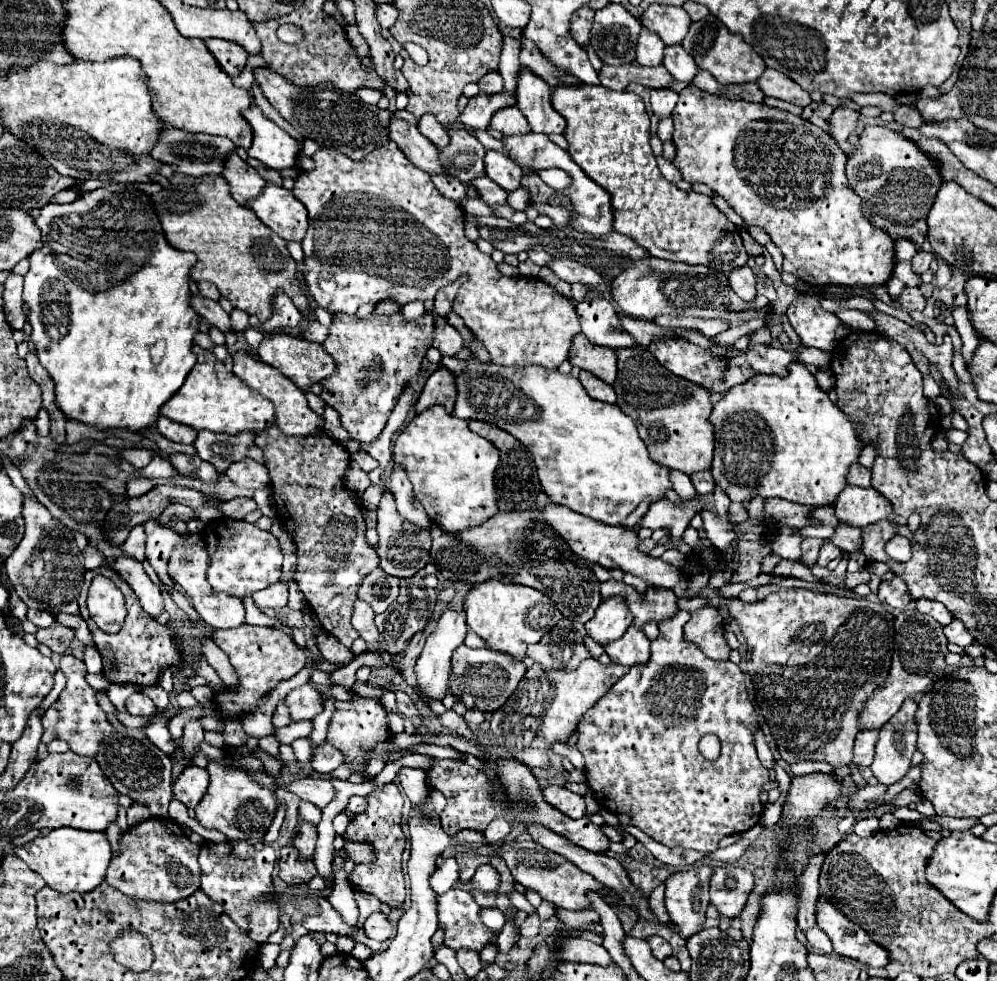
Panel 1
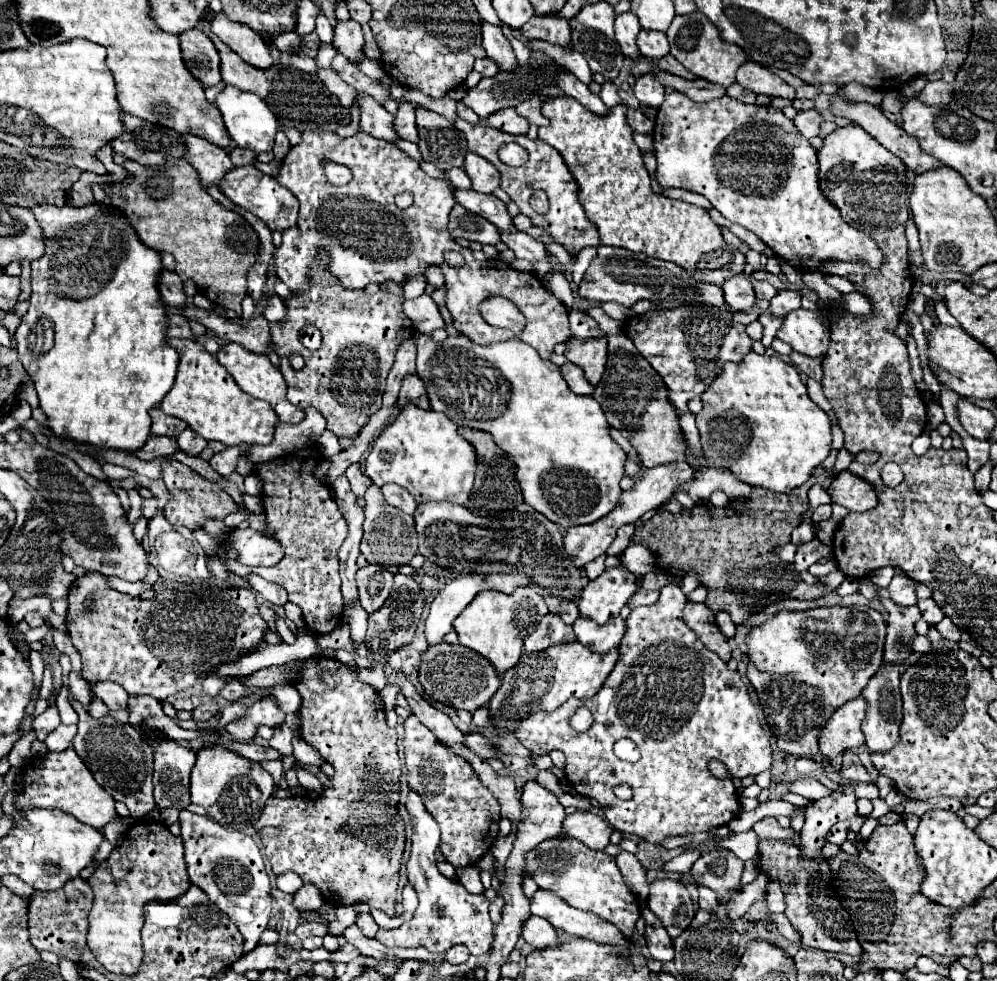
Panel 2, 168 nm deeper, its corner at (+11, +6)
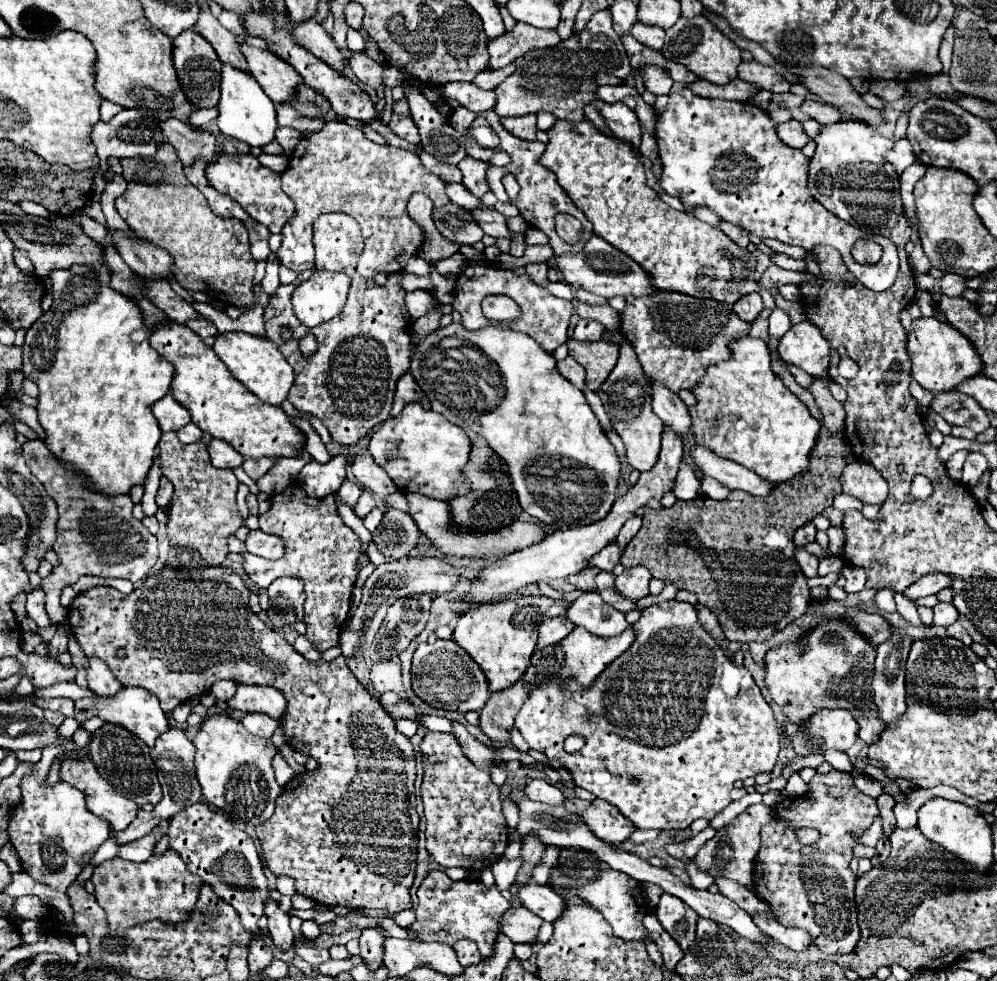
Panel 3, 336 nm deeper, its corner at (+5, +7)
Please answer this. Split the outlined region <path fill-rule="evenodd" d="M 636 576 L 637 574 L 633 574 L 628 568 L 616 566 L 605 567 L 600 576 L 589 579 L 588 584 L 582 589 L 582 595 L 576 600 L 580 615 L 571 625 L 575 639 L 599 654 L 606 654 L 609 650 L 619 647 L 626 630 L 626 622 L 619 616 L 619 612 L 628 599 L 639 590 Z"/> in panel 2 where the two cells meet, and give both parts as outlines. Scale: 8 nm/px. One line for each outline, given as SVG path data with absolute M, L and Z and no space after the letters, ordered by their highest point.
M624 566L605 567L600 576L589 579L582 589L582 595L576 600L580 615L598 625L619 616L628 599L639 590L636 576Z
M579 615L575 621L571 625L575 639L599 654L619 647L626 630L626 622L620 616L610 618L604 625L598 625L584 615Z

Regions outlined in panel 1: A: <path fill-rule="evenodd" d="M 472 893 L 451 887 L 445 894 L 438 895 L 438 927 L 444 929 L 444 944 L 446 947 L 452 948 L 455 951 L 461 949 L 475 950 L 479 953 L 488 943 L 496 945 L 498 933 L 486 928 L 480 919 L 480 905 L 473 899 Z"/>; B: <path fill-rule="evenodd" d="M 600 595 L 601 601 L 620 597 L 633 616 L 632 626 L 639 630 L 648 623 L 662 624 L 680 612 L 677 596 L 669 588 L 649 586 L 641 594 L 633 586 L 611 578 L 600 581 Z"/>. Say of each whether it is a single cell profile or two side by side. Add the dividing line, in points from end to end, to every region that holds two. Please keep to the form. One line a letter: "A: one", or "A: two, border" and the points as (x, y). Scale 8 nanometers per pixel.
A: one
B: one

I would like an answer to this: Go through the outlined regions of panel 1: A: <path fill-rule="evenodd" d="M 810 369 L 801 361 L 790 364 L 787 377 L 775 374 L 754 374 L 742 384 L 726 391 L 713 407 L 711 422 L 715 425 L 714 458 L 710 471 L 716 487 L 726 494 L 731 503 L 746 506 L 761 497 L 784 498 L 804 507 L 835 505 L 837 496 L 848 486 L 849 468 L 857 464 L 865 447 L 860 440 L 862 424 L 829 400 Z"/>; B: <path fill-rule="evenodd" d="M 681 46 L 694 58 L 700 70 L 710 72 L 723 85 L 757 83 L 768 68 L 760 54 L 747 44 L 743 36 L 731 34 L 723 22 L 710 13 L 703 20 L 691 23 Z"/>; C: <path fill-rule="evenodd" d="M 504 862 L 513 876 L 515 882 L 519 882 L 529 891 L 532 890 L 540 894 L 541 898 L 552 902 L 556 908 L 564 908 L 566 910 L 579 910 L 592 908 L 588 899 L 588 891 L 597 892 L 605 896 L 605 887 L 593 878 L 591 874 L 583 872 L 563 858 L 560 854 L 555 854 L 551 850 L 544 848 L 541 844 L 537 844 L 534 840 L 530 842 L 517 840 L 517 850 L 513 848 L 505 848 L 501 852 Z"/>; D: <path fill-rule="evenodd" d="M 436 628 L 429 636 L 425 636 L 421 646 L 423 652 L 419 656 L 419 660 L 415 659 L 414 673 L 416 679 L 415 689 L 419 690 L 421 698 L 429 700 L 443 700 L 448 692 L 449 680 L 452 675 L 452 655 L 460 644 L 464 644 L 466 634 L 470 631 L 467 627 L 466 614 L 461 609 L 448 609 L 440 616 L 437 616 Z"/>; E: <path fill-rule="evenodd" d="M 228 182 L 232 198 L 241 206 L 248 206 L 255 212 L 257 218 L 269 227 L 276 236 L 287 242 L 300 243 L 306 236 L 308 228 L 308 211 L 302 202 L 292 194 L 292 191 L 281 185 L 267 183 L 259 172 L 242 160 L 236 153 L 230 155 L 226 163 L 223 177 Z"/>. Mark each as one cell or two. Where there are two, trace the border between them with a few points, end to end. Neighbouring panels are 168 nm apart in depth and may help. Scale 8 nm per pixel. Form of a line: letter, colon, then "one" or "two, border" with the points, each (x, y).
A: one
B: one
C: one
D: one
E: two, border (268, 183), (256, 197), (245, 205)

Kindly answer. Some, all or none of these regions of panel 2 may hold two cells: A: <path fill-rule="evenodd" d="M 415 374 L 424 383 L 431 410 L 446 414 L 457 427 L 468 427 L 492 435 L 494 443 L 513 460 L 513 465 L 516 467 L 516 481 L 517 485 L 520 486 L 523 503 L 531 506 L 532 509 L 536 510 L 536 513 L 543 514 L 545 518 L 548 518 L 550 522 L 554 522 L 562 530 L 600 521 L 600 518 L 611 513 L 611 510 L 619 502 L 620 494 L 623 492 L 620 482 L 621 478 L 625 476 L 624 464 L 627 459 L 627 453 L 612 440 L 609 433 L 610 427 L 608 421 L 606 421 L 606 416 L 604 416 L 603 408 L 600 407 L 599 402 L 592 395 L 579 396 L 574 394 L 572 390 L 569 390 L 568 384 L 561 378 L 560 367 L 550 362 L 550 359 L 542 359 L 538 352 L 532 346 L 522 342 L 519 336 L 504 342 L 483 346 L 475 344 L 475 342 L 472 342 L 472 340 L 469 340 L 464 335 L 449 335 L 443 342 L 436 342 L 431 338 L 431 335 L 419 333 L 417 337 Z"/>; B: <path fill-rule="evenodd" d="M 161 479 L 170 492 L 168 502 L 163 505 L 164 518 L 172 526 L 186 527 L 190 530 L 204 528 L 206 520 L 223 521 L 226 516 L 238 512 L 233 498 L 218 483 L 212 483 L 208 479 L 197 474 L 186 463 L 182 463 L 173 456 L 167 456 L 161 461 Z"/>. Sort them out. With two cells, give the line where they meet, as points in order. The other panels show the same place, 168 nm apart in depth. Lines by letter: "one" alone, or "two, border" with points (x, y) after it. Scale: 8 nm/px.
A: one
B: one

